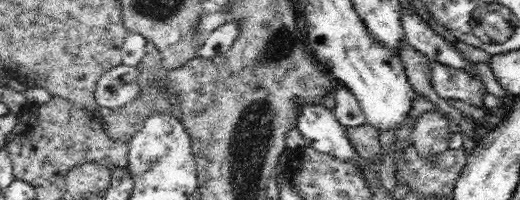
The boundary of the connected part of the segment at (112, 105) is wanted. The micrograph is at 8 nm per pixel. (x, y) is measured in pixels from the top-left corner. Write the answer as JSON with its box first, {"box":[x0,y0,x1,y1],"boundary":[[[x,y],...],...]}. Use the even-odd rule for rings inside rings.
{"box":[95,64,141,110],"boundary":[[[125,64],[110,68],[101,75],[95,89],[95,98],[100,107],[108,110],[121,108],[141,94],[137,84],[139,69]]]}

